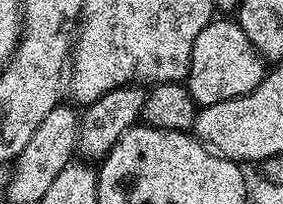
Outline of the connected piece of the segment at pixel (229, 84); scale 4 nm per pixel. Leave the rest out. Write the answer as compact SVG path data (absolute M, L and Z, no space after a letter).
M225 16L218 17L209 22L199 36L195 36L187 85L198 107L247 96L247 92L254 90L264 80L266 73L266 63L251 40L247 40L247 32L243 32L237 21Z

